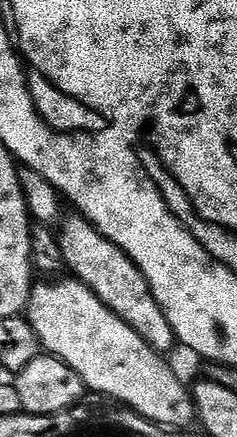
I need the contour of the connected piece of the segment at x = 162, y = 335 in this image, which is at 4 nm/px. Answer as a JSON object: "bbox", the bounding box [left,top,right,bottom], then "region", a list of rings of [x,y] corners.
{"bbox":[57,216,176,352],"region":[[[82,216],[74,217],[64,217],[57,230],[57,239],[64,267],[68,271],[71,269],[75,273],[72,275],[78,281],[86,284],[118,318],[129,323],[155,351],[164,352],[163,350],[169,349],[170,346],[174,347],[176,345],[175,334],[171,330],[170,324],[165,320],[161,308],[156,304],[154,296],[151,295],[151,290],[147,287],[147,281],[143,279],[142,272],[132,264],[131,259],[122,250],[119,250],[109,239],[100,234],[86,218]]]}

